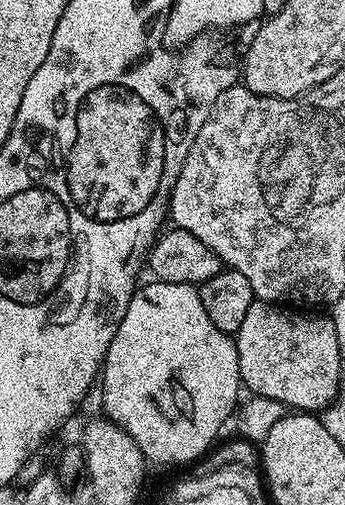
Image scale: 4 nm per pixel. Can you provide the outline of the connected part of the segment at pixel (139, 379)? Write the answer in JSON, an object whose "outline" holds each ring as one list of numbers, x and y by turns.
{"outline":[[150,281,147,287,135,290,128,313,124,313,124,321,120,321,120,329,108,345,100,387,101,383,105,418,124,428,151,464,190,463,215,446,217,435,238,403,242,387,238,346,231,336,212,325,195,284]]}

